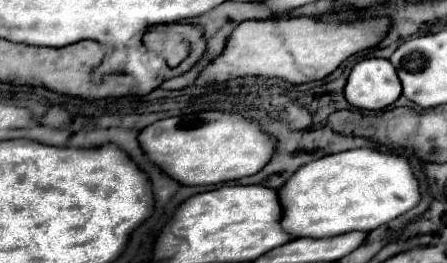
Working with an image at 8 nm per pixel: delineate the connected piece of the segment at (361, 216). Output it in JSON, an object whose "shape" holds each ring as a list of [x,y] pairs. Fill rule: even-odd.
{"shape":[[[350,149],[326,155],[302,165],[280,189],[284,205],[284,229],[292,237],[334,237],[348,231],[372,231],[420,201],[418,181],[404,155],[378,153],[374,149]]]}

